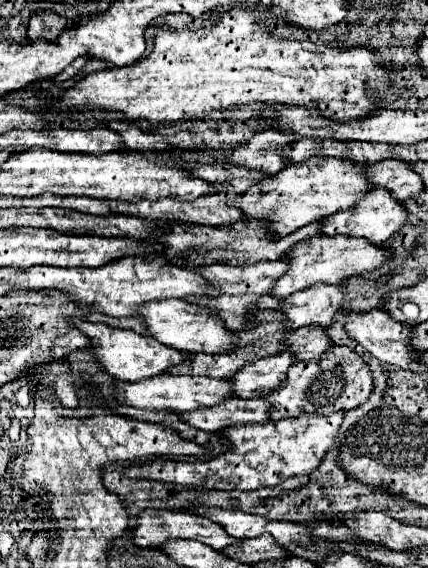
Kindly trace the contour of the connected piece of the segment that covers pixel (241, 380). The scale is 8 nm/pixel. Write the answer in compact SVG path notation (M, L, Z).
M278 353L254 363L244 365L230 381L232 381L232 395L240 399L254 399L264 397L272 389L280 387L286 381L286 371L292 365L292 357L288 353Z

